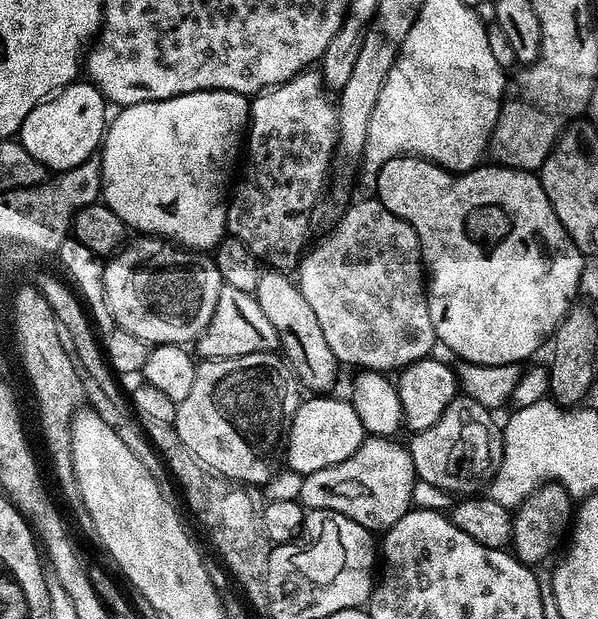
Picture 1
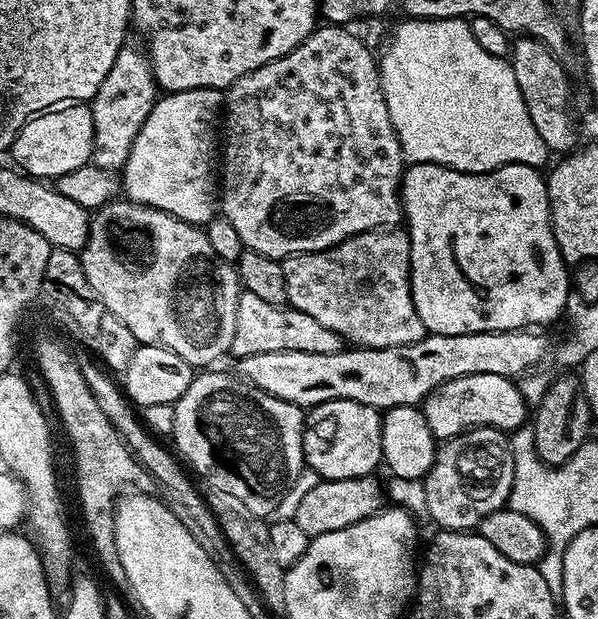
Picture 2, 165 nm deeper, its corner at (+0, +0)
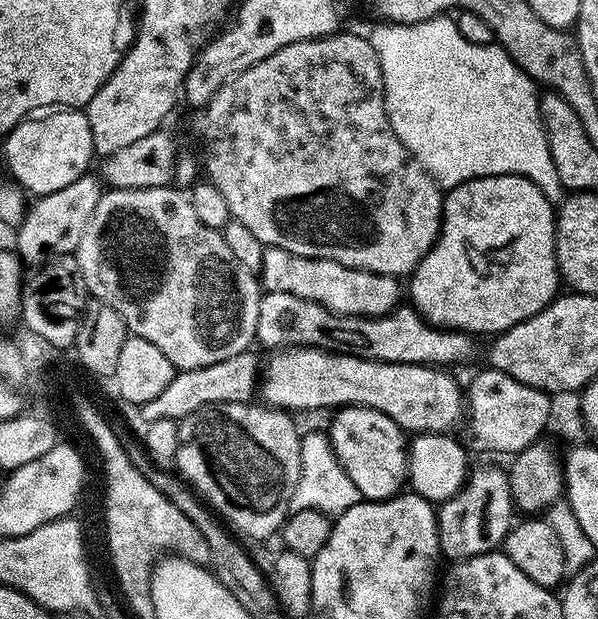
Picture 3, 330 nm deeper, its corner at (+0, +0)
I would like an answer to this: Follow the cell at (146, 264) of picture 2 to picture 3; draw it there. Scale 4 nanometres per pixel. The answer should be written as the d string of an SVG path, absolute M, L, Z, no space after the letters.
M176 186L166 188L143 188L142 190L122 190L113 188L105 191L100 197L98 206L86 226L86 234L82 234L82 242L78 242L75 250L75 258L78 266L82 270L82 278L86 282L89 293L99 303L106 306L114 306L118 314L126 322L129 333L138 338L146 338L146 342L154 342L166 358L181 372L198 370L202 366L214 366L226 358L234 358L234 354L249 351L256 340L256 326L258 324L258 306L262 295L262 285L257 277L234 254L230 254L230 246L226 246L223 235L217 229L210 226L202 226L202 222L194 214L194 206L187 195L180 192L181 189Z

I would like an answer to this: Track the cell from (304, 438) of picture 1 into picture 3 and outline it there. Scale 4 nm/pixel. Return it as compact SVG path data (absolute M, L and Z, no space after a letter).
M350 406L335 413L332 425L326 428L326 435L332 444L334 454L350 474L350 482L358 486L365 501L391 500L405 487L408 479L408 445L409 437L404 429L394 422L382 410Z

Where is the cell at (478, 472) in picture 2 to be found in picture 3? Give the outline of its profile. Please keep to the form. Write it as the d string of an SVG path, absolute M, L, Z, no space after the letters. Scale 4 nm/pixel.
M492 464L473 467L458 494L443 501L436 513L441 553L447 559L449 556L449 561L455 562L497 551L508 537L513 523L514 505L507 471L503 467L495 468Z

